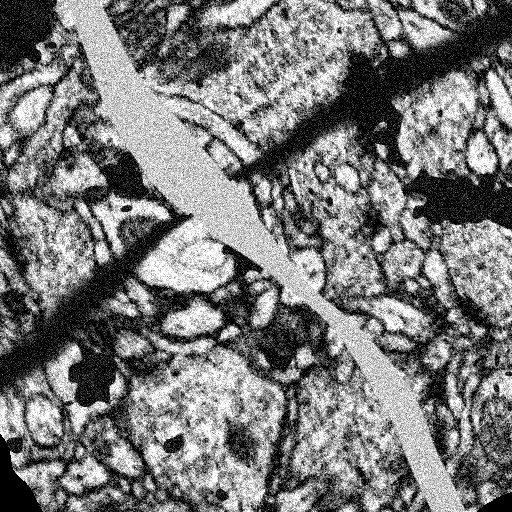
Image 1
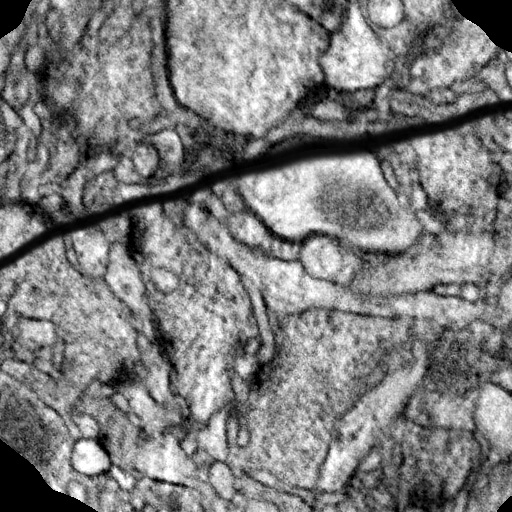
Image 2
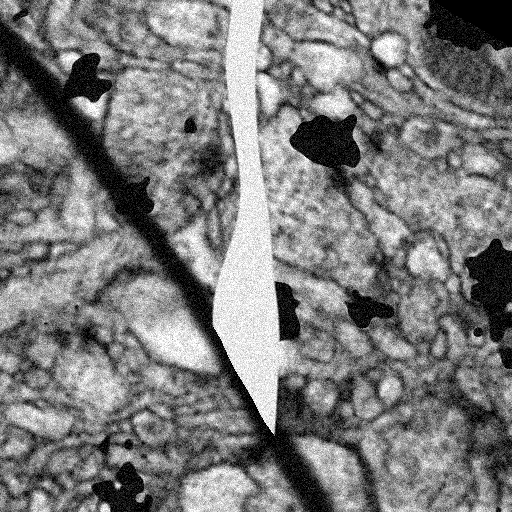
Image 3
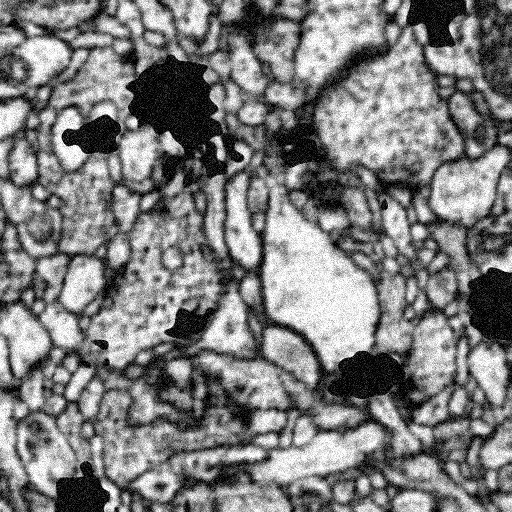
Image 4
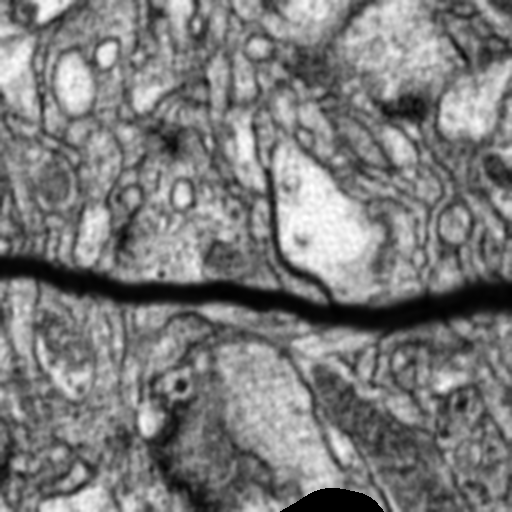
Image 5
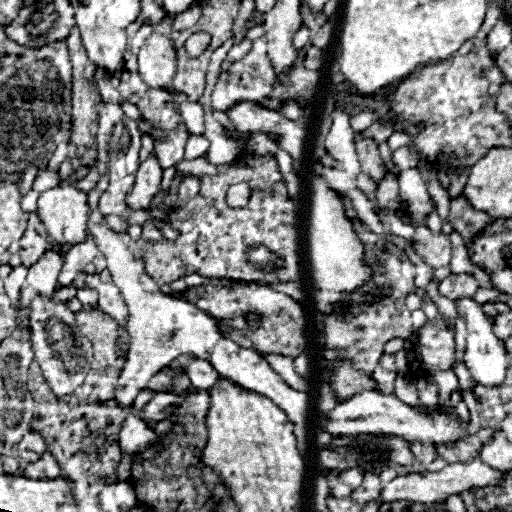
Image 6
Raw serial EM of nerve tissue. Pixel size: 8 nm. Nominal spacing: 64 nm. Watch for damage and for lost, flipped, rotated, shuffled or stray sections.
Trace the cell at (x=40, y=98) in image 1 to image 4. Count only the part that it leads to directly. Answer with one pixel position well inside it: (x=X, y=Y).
(x=410, y=503)

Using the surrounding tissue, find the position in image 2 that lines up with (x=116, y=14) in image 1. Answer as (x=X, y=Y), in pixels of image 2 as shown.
(x=472, y=389)

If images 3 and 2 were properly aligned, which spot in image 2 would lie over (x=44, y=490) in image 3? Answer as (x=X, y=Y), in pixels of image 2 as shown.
(x=511, y=91)

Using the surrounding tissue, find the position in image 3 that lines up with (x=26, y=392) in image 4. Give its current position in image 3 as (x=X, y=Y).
(x=292, y=42)

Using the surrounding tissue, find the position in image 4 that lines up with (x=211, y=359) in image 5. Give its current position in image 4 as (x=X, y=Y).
(x=191, y=464)

